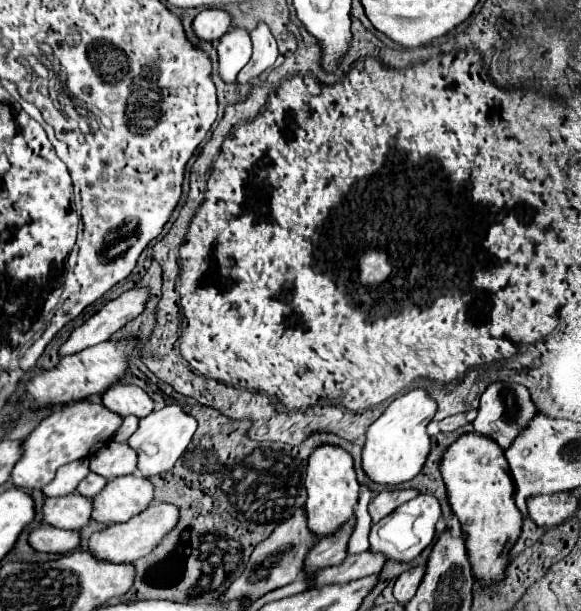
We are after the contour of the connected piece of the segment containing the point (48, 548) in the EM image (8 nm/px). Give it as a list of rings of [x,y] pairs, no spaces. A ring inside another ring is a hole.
[[[43,523],[41,527],[29,531],[27,541],[35,551],[41,553],[71,553],[79,545],[79,533],[55,529]]]

